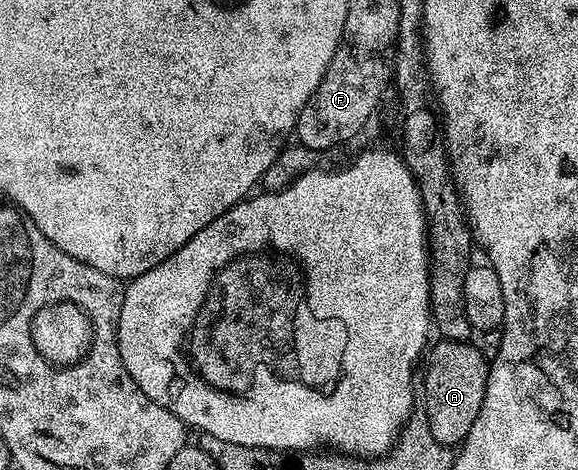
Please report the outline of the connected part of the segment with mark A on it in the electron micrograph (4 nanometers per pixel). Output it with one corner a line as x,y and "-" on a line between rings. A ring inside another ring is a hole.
437,340
428,347
423,374
424,370
425,403
423,403
423,409
427,416
427,424
431,428
431,436
435,436
435,440
439,440
439,444
444,446
460,447
465,441
467,432
471,432
476,418
479,417
479,408
483,408
483,396
487,392
489,362
472,341

